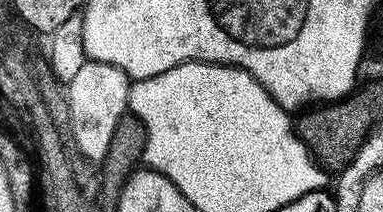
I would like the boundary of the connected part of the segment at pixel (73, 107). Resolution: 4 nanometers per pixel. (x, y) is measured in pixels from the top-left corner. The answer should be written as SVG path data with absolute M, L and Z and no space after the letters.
M86 60L75 78L68 82L69 130L77 150L89 162L101 164L107 156L111 136L119 118L129 110L129 87L131 79L111 64Z

